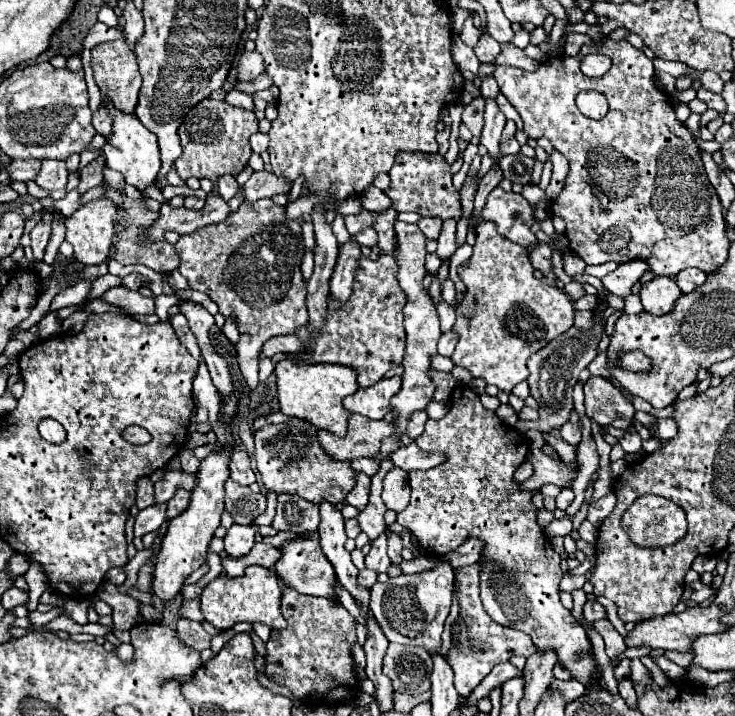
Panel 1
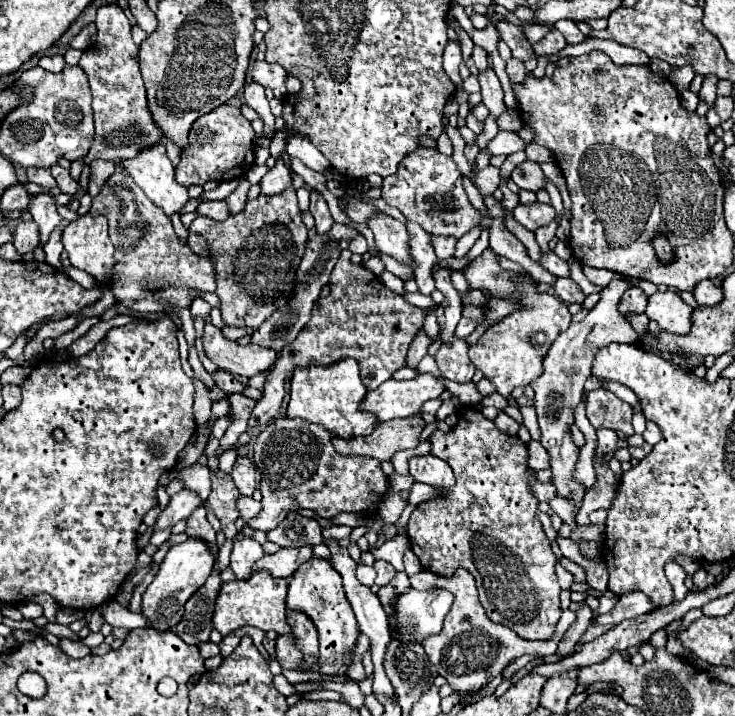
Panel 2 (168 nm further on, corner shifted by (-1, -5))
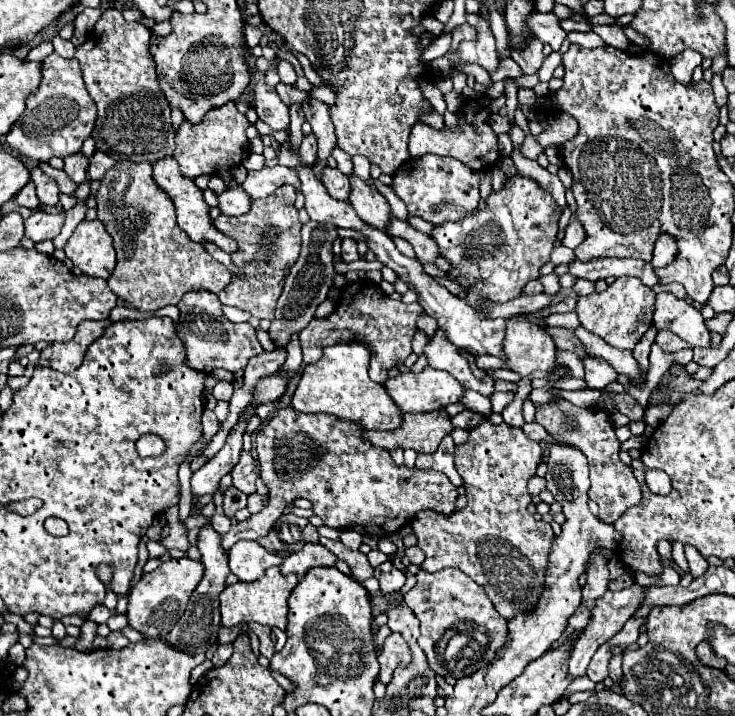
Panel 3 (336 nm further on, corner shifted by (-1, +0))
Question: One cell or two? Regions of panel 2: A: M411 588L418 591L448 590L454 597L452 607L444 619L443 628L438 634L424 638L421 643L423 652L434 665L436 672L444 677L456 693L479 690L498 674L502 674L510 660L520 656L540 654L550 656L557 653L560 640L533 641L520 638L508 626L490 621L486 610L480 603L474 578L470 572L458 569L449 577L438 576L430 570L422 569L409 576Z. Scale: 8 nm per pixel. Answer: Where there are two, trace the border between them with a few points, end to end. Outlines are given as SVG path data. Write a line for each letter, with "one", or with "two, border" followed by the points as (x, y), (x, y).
A: one

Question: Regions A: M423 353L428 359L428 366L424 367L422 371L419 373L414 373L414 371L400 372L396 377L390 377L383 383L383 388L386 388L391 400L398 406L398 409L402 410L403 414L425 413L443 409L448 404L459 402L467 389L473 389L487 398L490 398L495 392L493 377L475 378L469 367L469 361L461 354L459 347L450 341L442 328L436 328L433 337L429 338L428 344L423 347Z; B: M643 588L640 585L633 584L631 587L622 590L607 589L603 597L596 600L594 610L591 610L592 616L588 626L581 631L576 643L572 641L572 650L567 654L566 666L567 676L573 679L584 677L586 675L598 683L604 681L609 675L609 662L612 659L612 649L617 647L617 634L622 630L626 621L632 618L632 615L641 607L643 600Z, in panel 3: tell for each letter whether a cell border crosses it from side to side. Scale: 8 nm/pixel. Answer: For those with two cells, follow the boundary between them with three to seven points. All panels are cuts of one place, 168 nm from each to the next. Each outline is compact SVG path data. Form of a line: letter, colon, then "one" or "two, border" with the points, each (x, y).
A: two, border (428, 366), (446, 370), (466, 389)
B: two, border (615, 635), (606, 641), (591, 657), (586, 667), (586, 674)

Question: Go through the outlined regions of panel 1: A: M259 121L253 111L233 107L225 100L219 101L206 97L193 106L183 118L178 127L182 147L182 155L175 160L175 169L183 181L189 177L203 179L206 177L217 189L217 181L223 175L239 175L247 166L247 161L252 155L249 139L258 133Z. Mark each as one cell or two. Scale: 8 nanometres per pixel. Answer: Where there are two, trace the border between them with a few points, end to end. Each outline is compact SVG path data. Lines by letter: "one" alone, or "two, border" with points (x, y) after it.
A: one

